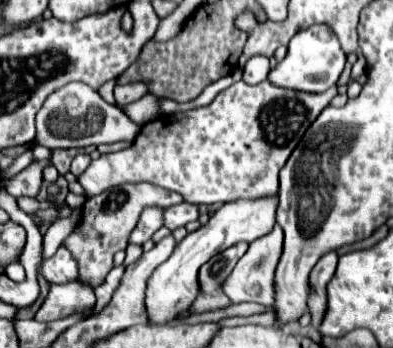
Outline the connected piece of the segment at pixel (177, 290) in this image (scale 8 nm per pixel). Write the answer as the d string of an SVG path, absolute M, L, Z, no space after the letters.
M277 196L271 198L259 198L259 200L237 200L223 204L205 226L199 230L187 234L171 254L167 262L163 262L157 272L147 282L147 294L145 294L145 306L151 324L165 324L173 320L179 312L185 312L199 292L197 272L199 268L213 258L215 254L223 252L225 248L237 244L237 242L253 242L261 238L263 234L269 234L275 224L275 210L277 210Z

